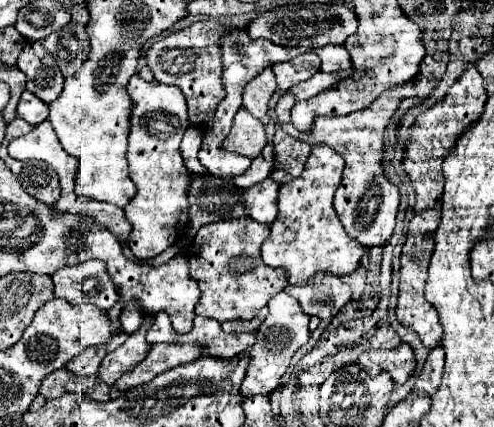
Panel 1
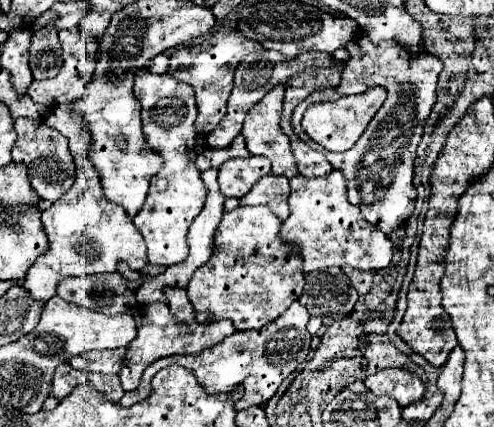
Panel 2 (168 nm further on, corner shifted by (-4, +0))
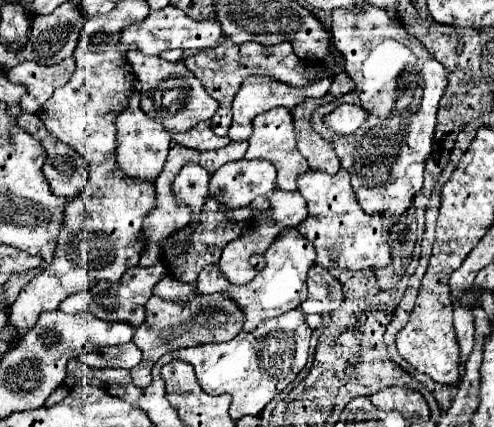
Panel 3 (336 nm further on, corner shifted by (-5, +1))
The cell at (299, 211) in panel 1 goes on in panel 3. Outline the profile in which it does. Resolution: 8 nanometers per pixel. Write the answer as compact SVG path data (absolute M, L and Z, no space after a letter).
M343 168L337 174L305 172L297 178L297 190L307 200L309 214L299 224L299 232L313 242L317 252L317 266L323 268L349 268L349 270L373 270L391 264L391 246L383 238L383 226L379 216L367 216L359 206L351 182Z

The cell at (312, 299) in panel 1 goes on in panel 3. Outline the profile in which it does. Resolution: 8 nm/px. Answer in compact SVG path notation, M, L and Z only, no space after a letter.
M313 266L307 278L309 296L301 304L305 314L329 314L343 304L343 284L327 268Z

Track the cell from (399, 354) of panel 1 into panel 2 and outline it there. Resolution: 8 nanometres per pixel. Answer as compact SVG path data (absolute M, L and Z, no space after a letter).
M386 369L372 377L364 379L364 385L374 395L388 395L394 397L402 407L412 405L424 397L424 383L406 369Z

